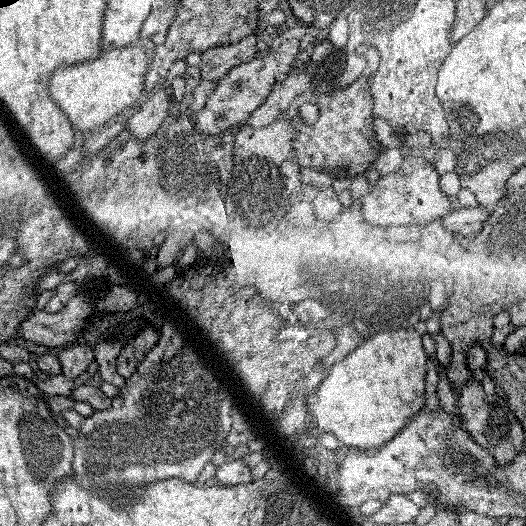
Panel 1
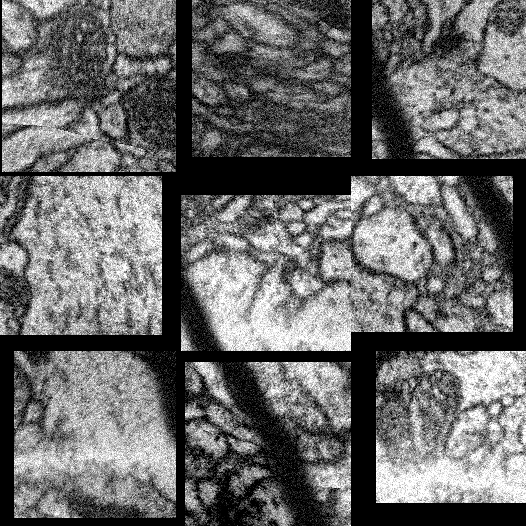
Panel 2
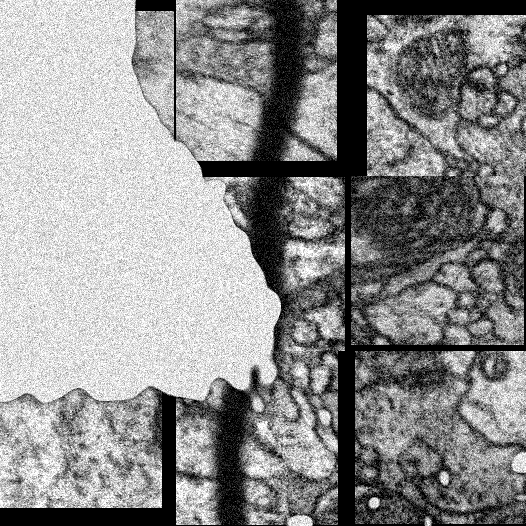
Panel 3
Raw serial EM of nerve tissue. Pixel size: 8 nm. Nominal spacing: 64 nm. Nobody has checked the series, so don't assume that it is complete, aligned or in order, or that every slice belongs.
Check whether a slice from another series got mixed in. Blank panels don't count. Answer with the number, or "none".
none

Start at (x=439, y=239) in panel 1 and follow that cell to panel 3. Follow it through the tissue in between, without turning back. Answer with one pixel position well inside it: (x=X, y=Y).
(x=454, y=275)

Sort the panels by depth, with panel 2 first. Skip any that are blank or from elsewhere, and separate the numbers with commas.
2, 3, 1

